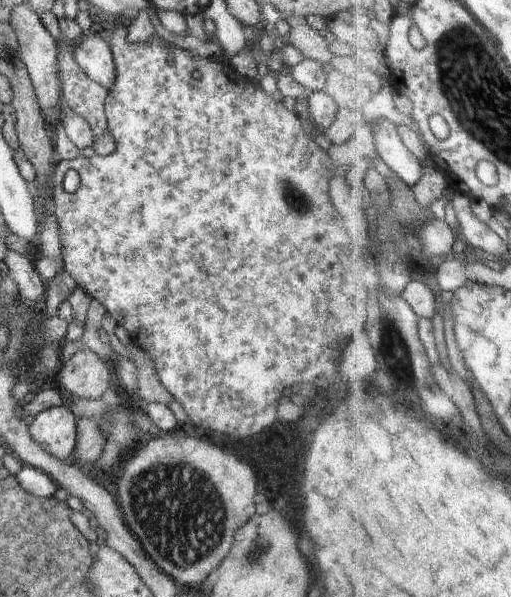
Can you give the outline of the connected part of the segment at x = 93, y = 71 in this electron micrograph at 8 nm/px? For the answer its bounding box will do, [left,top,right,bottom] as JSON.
[73,32,117,91]

